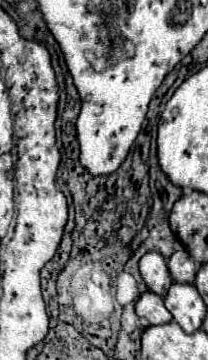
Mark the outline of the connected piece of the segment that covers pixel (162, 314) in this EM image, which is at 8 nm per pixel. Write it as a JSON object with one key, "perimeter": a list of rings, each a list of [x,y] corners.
{"perimeter":[[[150,290],[136,300],[136,314],[146,318],[150,324],[166,324],[172,320],[172,314],[164,306],[164,298]]]}

